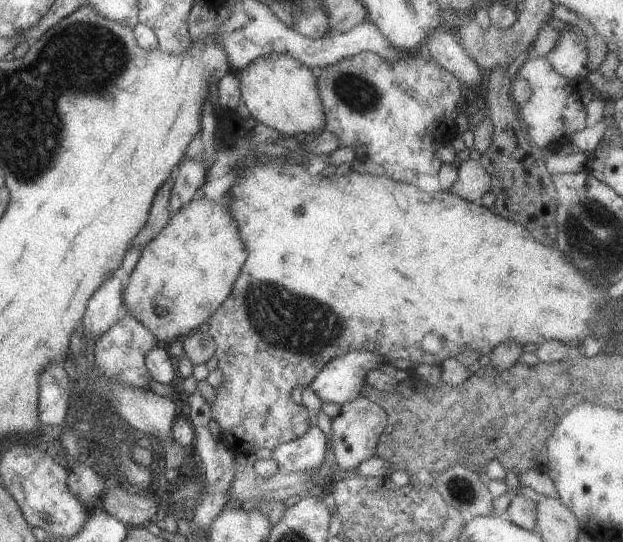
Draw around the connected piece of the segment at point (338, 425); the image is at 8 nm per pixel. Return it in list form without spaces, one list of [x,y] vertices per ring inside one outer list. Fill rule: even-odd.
[[[362,395],[350,403],[343,403],[339,413],[330,418],[331,439],[328,447],[331,449],[342,474],[353,472],[359,463],[374,456],[374,449],[385,428],[386,420],[386,412]]]

